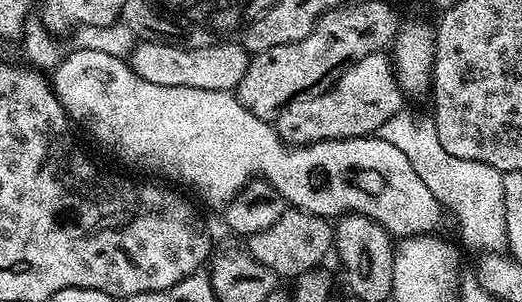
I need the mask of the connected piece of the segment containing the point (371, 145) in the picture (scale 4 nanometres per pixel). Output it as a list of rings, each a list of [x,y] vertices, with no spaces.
[[[78,49],[68,54],[61,60],[55,69],[51,70],[50,80],[52,89],[58,95],[62,107],[68,112],[69,118],[77,126],[85,125],[88,133],[104,149],[109,149],[118,160],[124,165],[133,165],[136,169],[145,169],[148,173],[157,173],[160,177],[169,177],[172,181],[181,181],[184,185],[189,185],[192,189],[197,189],[206,200],[212,205],[223,207],[253,179],[263,179],[269,181],[274,188],[284,197],[289,206],[305,209],[307,213],[313,213],[319,217],[329,219],[339,218],[341,215],[350,213],[361,213],[362,216],[376,221],[386,232],[392,234],[393,238],[403,239],[405,237],[418,237],[431,234],[444,221],[446,210],[441,205],[440,200],[433,195],[430,187],[418,179],[418,171],[414,171],[414,166],[410,164],[410,159],[394,147],[394,143],[386,143],[379,135],[371,137],[351,137],[350,139],[338,139],[337,141],[319,141],[309,145],[287,145],[287,143],[276,134],[275,128],[269,122],[258,119],[258,115],[250,115],[246,107],[242,107],[240,100],[228,91],[210,91],[209,89],[199,89],[198,87],[162,87],[162,83],[146,83],[132,70],[131,64],[123,57],[105,55],[103,51],[90,51],[89,49]]]

